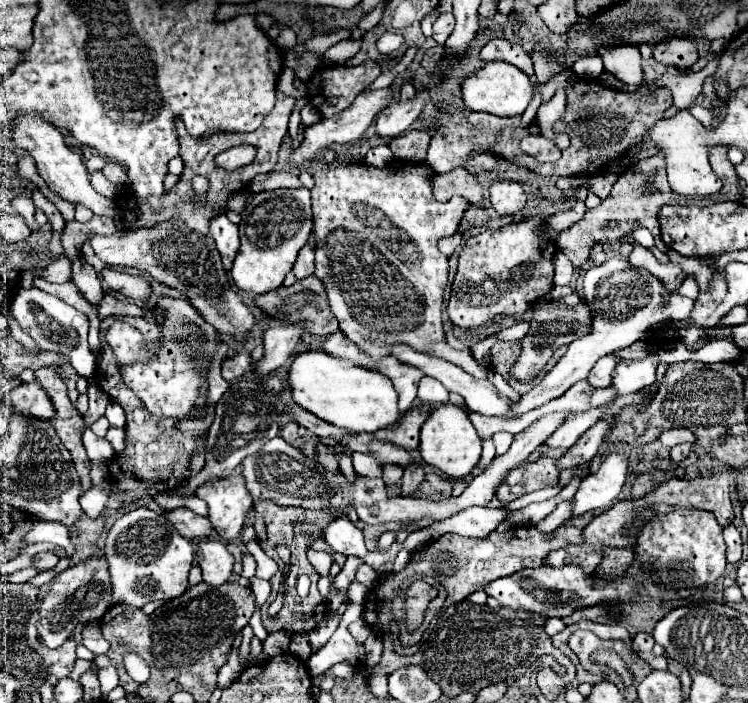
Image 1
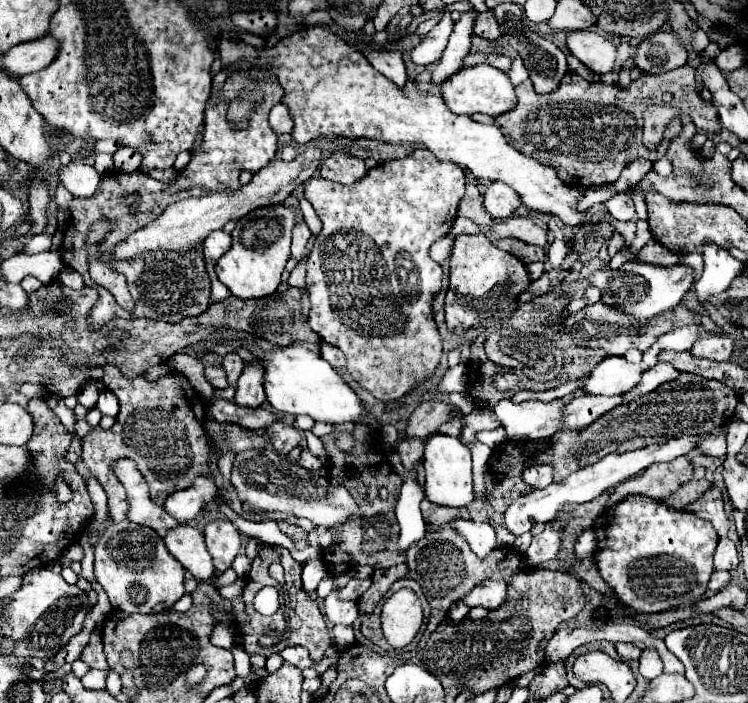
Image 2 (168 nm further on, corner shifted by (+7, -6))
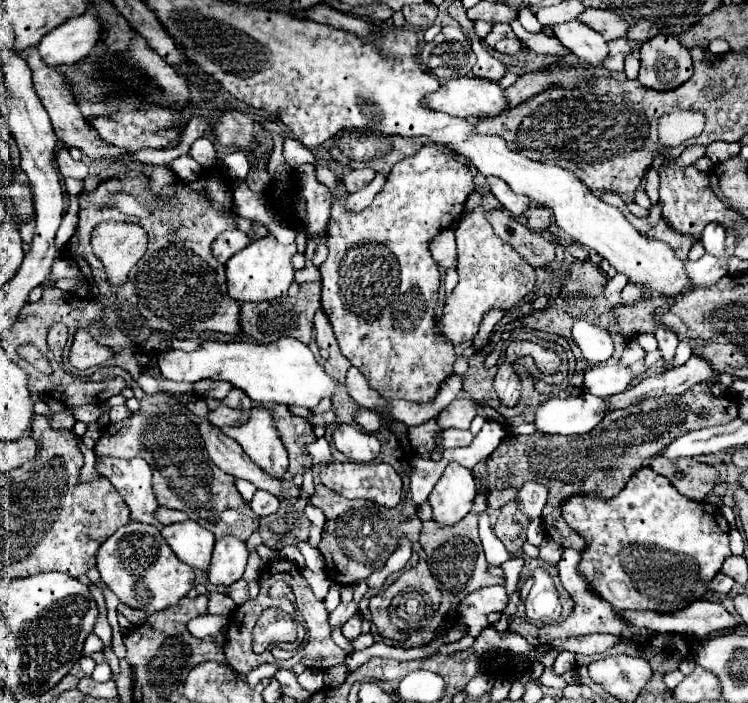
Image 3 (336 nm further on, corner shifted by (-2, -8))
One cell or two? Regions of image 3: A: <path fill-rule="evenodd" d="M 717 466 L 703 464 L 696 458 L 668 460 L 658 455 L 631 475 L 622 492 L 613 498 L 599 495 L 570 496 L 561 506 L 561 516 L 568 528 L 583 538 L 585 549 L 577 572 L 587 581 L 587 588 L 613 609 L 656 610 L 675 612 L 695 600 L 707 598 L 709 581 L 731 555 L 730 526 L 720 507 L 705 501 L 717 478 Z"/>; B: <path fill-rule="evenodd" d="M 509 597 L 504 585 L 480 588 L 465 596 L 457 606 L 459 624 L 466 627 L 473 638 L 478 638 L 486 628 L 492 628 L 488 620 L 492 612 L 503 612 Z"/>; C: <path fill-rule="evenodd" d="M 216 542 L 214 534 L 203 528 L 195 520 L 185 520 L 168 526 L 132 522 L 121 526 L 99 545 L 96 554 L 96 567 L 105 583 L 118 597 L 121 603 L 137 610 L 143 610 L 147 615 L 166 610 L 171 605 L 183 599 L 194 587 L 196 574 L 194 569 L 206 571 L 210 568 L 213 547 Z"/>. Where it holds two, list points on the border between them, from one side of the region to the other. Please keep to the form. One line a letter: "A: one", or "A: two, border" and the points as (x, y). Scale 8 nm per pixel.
A: two, border (646, 464), (655, 472), (666, 477), (683, 495), (704, 501)
B: one
C: two, border (159, 526), (160, 536), (168, 547), (184, 563), (194, 568)

